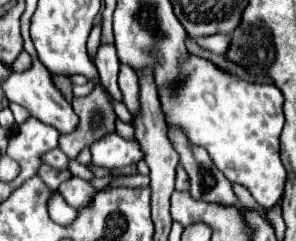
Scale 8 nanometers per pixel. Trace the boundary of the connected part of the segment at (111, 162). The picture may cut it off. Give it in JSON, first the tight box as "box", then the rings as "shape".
{"box":[91,133,143,169],"shape":[[[107,133],[99,141],[91,145],[93,163],[107,167],[107,169],[121,169],[143,159],[143,151],[139,141],[123,139],[117,133]]]}

